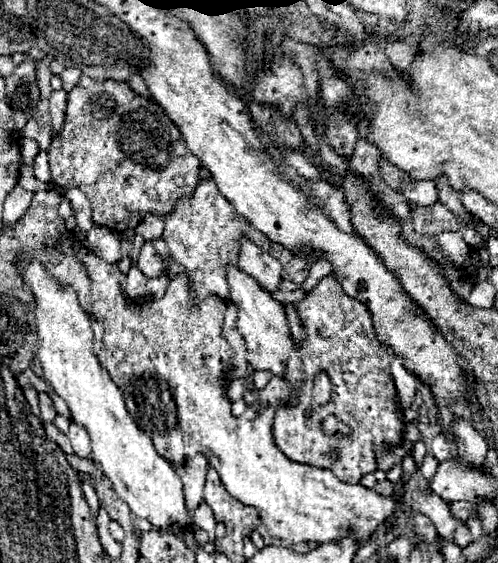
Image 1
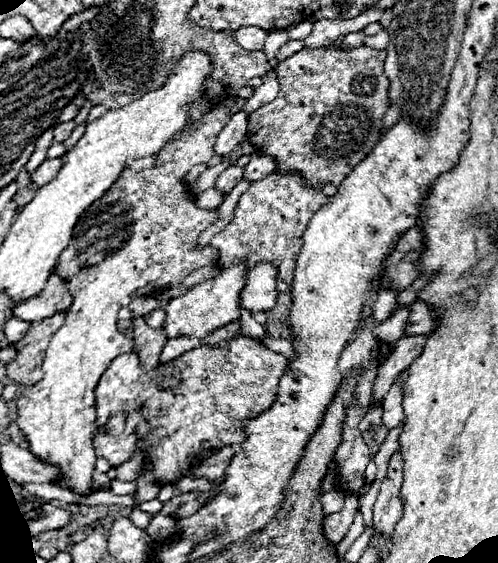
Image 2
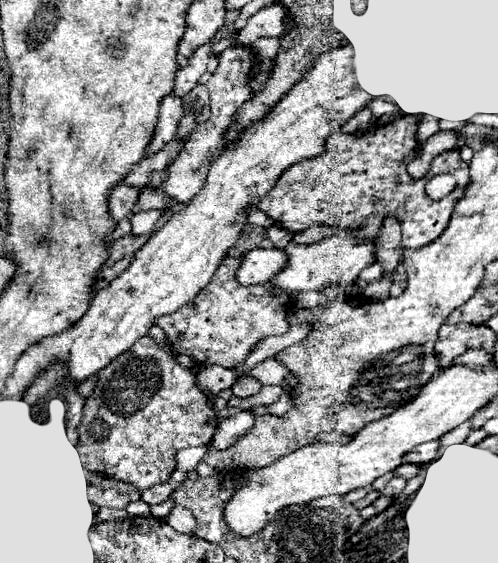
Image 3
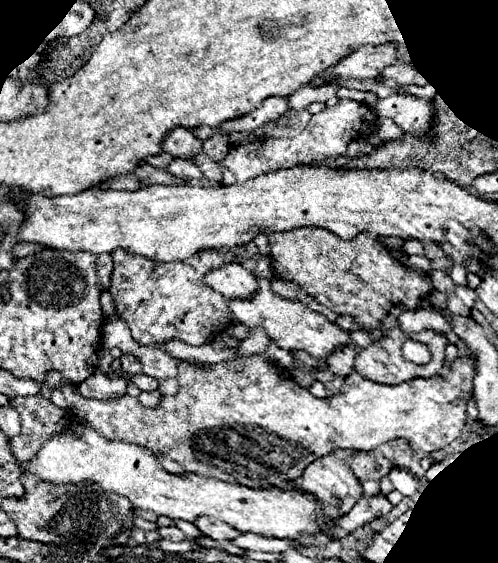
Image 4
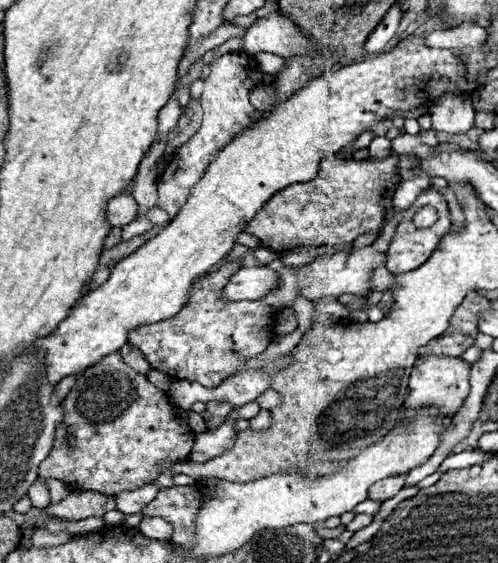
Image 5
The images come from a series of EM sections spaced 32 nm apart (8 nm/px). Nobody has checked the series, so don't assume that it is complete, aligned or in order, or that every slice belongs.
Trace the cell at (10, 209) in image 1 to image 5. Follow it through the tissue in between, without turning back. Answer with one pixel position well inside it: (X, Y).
(156, 529)

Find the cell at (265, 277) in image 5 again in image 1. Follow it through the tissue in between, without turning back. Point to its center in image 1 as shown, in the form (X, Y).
(266, 270)

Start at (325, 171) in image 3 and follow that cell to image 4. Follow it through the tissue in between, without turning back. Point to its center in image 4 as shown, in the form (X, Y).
(364, 281)

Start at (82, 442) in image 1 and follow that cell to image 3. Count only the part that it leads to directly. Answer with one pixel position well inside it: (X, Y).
(424, 454)

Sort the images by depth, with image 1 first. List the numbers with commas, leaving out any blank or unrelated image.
1, 2, 3, 4, 5

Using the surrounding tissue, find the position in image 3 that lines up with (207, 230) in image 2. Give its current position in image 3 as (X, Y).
(286, 343)

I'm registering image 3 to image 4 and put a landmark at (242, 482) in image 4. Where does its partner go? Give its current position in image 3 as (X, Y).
(404, 406)

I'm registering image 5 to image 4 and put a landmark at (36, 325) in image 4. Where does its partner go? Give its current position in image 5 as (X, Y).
(116, 441)

